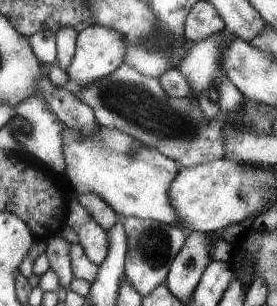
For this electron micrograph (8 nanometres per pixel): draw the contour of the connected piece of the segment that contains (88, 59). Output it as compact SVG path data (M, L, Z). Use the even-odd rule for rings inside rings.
M92 24L77 31L72 62L66 68L72 89L88 86L122 64L126 44L123 36L106 26Z

